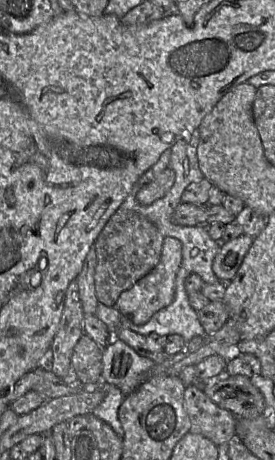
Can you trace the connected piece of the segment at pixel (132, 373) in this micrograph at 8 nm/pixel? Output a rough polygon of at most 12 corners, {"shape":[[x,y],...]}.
{"shape":[[122,340],[103,349],[101,379],[128,396],[155,366]]}

